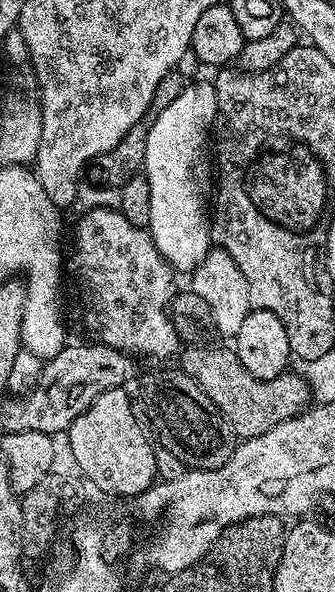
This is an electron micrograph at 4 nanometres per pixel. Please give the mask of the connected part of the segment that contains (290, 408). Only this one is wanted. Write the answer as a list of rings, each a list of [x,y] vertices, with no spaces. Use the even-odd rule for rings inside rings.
[[[188,345],[179,352],[179,370],[184,371],[214,401],[220,415],[231,425],[241,440],[258,437],[266,429],[274,429],[282,421],[294,418],[308,410],[314,392],[299,373],[285,373],[273,379],[259,379],[242,365],[235,350],[228,347],[204,347]]]

